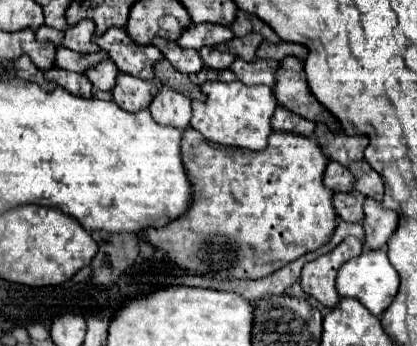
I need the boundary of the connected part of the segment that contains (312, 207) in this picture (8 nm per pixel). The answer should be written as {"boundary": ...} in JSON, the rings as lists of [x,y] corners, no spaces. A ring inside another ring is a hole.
{"boundary":[[[188,127],[182,133],[182,163],[192,185],[190,207],[172,223],[150,227],[142,233],[152,247],[162,249],[182,271],[212,275],[218,281],[262,279],[300,255],[328,243],[336,229],[336,213],[332,207],[334,193],[322,183],[328,157],[320,151],[314,137],[272,133],[266,151],[220,149],[220,145],[212,147],[196,129]]]}

